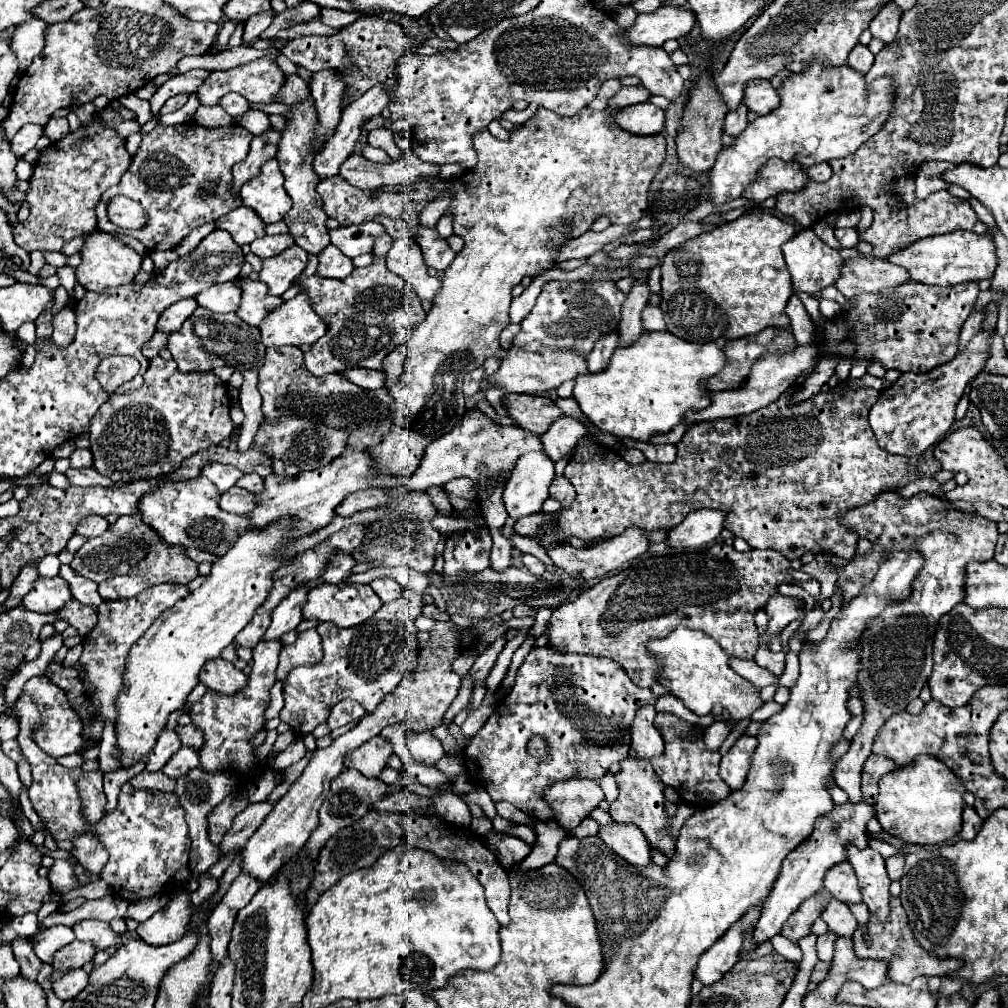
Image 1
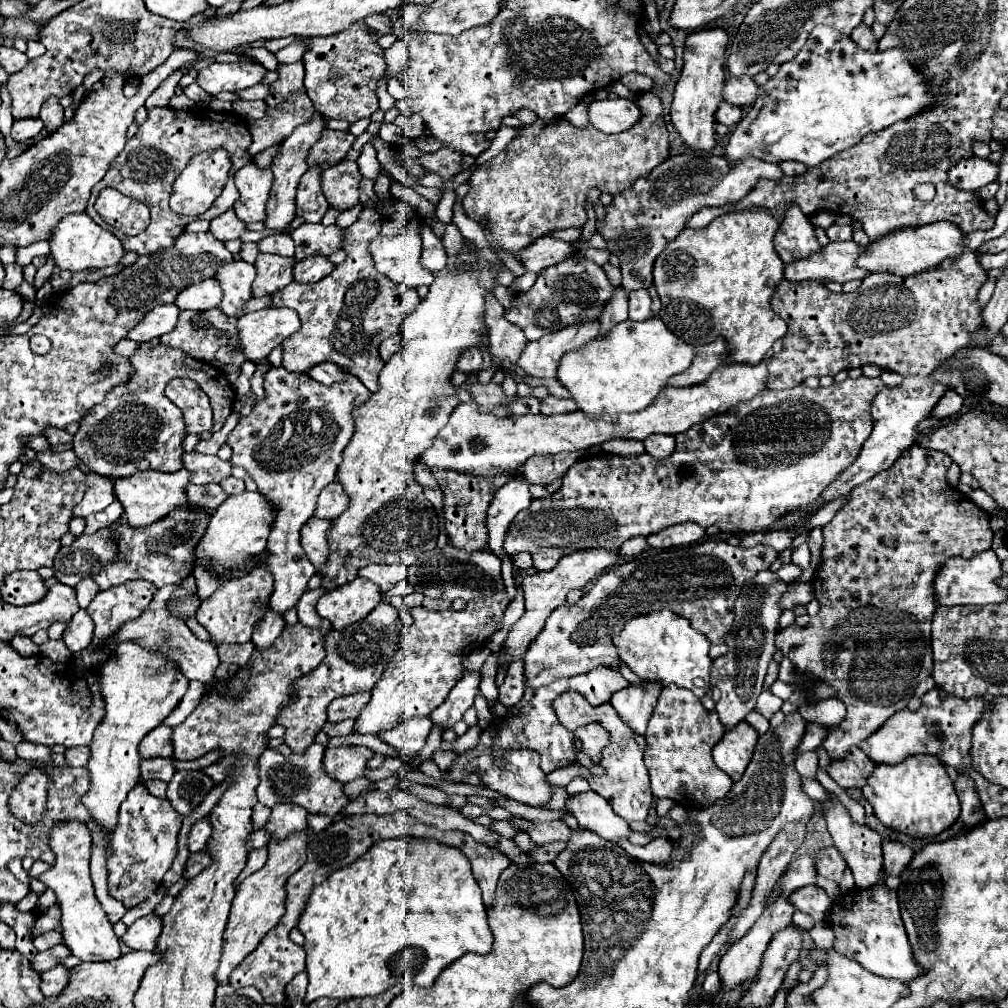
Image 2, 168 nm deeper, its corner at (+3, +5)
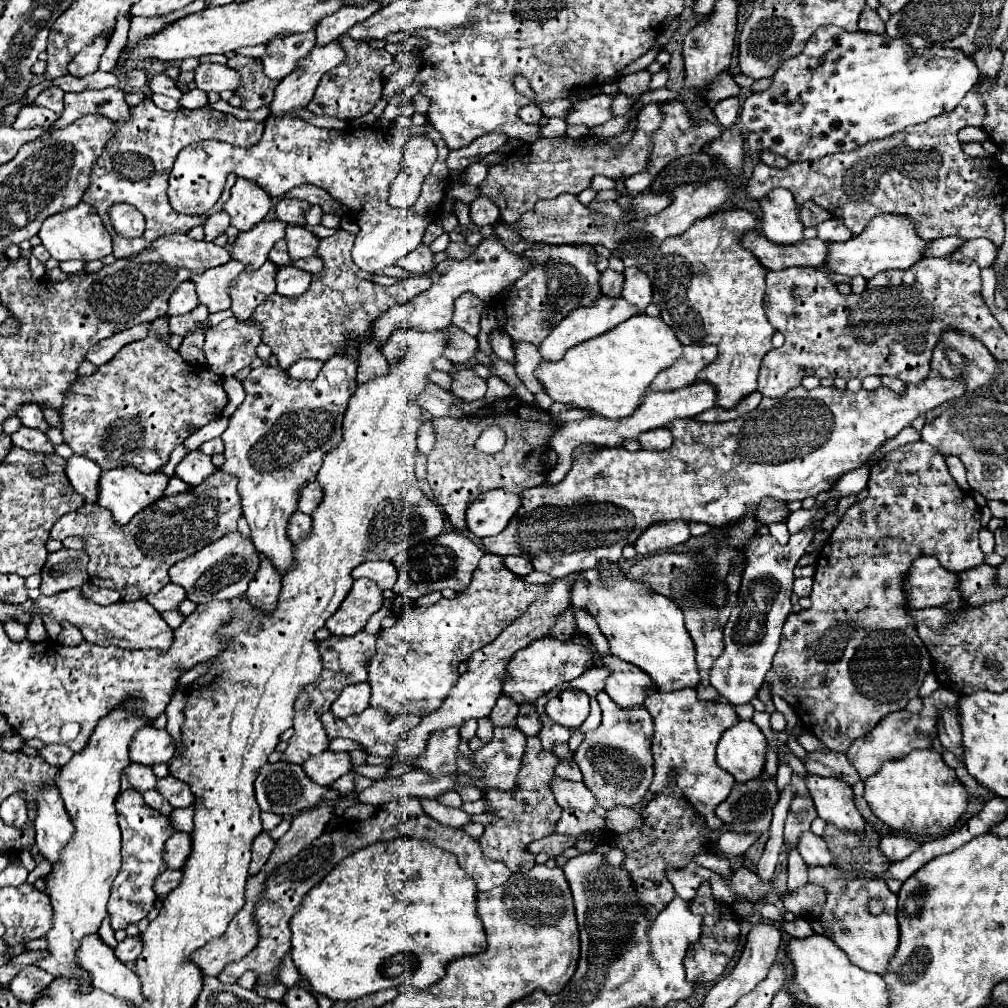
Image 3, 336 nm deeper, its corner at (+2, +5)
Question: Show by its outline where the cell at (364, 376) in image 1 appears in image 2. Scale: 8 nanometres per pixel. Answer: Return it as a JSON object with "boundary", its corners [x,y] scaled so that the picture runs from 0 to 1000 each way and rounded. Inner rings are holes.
{"boundary":[[[318,360],[318,362],[313,362],[311,366],[307,366],[307,374],[313,376],[314,380],[320,380],[320,382],[330,382],[332,378],[338,378],[340,376],[340,370],[344,370],[338,362],[332,362],[332,360]]]}

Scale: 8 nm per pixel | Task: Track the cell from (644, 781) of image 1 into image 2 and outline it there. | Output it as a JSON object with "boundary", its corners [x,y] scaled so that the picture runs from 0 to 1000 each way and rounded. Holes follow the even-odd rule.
{"boundary":[[[606,699],[592,701],[592,711],[594,717],[606,727],[606,737],[602,739],[602,743],[598,743],[598,751],[596,751],[596,759],[602,763],[602,767],[596,771],[588,771],[584,775],[586,783],[596,791],[600,791],[610,803],[610,807],[616,809],[620,814],[640,814],[648,795],[648,787],[644,783],[644,767],[642,761],[638,759],[640,731],[628,727],[622,719],[618,719],[616,723],[618,715],[614,713],[614,709]]]}

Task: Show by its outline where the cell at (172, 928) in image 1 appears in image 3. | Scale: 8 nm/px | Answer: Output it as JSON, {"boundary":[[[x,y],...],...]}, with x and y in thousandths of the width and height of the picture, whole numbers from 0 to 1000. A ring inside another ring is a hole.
{"boundary":[[[125,930],[121,936],[117,936],[117,939],[113,941],[115,949],[121,953],[121,955],[129,955],[129,953],[135,953],[137,947],[141,943],[141,934],[139,932],[131,932],[131,930]]]}

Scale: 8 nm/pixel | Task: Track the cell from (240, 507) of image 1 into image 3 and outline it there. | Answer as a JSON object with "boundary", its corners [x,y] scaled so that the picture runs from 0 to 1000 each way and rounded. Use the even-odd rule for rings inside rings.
{"boundary":[[[171,473],[169,477],[167,477],[167,483],[163,485],[163,489],[165,491],[175,491],[175,489],[183,489],[183,487],[187,487],[188,483],[183,479],[183,477],[179,477],[179,473]]]}

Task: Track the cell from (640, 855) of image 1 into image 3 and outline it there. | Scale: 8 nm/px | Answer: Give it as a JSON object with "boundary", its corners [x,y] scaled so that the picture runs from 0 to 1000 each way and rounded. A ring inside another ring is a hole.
{"boundary":[[[550,771],[548,787],[558,803],[575,803],[579,807],[585,807],[587,801],[591,799],[591,791],[579,777],[569,777],[558,771]]]}

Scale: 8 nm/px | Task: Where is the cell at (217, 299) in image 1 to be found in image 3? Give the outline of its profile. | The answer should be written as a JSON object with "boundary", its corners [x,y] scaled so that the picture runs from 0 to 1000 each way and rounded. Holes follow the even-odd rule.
{"boundary":[[[183,279],[179,285],[175,285],[171,295],[167,297],[167,313],[188,311],[194,303],[196,303],[196,295],[192,283],[190,279]]]}

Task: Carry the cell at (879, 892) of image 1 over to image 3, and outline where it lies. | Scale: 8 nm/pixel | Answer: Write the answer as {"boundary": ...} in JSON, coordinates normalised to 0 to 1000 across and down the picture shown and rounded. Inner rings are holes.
{"boundary":[[[802,769],[800,781],[810,797],[812,811],[815,811],[819,816],[827,816],[829,820],[837,820],[839,824],[857,822],[859,816],[847,801],[847,787],[843,779],[837,779],[837,775],[825,771]]]}

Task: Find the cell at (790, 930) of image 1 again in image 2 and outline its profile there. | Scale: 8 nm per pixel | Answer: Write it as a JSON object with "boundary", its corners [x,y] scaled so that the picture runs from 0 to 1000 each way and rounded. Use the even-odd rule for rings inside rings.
{"boundary":[[[783,918],[781,922],[775,922],[763,936],[759,947],[757,947],[757,959],[753,973],[747,975],[743,983],[737,987],[737,999],[743,997],[763,997],[775,979],[779,965],[783,957],[793,949],[795,936],[797,936],[797,924],[791,918]]]}

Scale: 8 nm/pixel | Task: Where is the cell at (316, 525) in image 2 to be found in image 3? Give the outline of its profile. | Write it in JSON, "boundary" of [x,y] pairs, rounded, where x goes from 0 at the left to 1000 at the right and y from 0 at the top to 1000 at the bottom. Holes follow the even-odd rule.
{"boundary":[[[294,507],[290,511],[290,517],[286,517],[286,533],[290,533],[290,537],[296,539],[308,529],[308,523],[310,523],[308,511],[302,511],[302,509]]]}

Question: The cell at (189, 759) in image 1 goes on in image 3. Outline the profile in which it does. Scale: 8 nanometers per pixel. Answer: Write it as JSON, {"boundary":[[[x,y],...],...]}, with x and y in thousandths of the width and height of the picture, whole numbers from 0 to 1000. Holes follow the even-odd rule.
{"boundary":[[[129,757],[123,767],[121,767],[121,773],[119,773],[119,779],[121,779],[121,785],[125,783],[135,783],[137,787],[143,787],[147,783],[151,783],[155,779],[155,769],[151,767],[149,761],[145,759],[137,759],[137,757]]]}

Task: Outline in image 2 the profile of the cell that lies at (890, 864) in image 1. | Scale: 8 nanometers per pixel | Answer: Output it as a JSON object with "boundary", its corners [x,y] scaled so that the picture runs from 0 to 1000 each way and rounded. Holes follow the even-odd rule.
{"boundary":[[[876,834],[876,864],[878,868],[892,870],[896,860],[904,854],[906,844],[904,840],[892,834]]]}

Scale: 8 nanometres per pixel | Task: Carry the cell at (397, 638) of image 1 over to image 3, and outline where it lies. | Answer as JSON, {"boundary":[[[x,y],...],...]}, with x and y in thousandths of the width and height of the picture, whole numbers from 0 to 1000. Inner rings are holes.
{"boundary":[[[357,626],[357,628],[347,630],[347,632],[329,630],[323,636],[315,638],[315,648],[317,648],[317,654],[319,654],[319,668],[312,678],[304,680],[300,684],[302,695],[292,701],[292,729],[286,735],[286,743],[280,747],[280,755],[298,759],[306,751],[315,749],[315,747],[325,743],[327,733],[321,727],[321,721],[317,719],[317,709],[321,705],[325,705],[327,699],[335,693],[339,682],[365,674],[363,662],[365,662],[365,656],[373,648],[373,634],[375,634],[375,630],[365,630],[365,628]]]}

